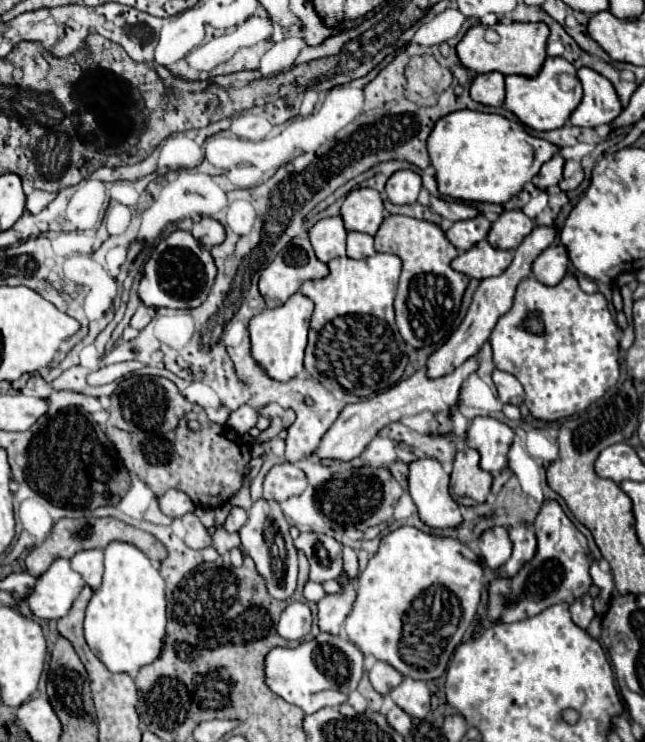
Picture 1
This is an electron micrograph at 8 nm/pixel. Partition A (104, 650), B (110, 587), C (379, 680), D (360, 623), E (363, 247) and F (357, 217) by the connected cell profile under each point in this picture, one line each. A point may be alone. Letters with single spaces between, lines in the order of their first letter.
A B
C
D
E
F

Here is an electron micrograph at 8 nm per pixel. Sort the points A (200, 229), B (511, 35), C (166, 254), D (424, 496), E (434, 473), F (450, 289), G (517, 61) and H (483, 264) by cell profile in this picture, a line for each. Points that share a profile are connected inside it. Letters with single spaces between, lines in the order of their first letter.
A
B G
C
D E
F
H

